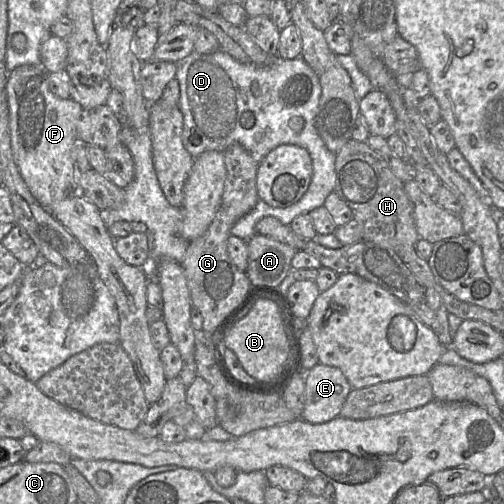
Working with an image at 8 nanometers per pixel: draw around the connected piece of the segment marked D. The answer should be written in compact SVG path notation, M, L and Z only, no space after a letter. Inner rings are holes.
M221 49L210 54L194 50L176 62L175 77L180 88L178 105L183 115L182 142L194 158L209 150L224 152L236 143L250 152L257 162L281 144L301 146L311 157L312 178L304 195L285 208L273 207L259 199L255 207L231 228L231 234L243 240L256 234L255 226L263 217L273 216L289 226L298 215L323 206L336 184L335 154L327 148L315 125L322 92L319 75L301 56L293 59L284 59L278 54L272 56L272 65L260 67L241 63ZM294 116L304 120L301 131L288 126L289 119Z

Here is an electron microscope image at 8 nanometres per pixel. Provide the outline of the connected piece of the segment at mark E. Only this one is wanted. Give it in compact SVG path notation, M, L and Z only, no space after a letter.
M318 363L304 375L305 403L301 419L310 424L326 423L339 416L352 390L342 371Z

